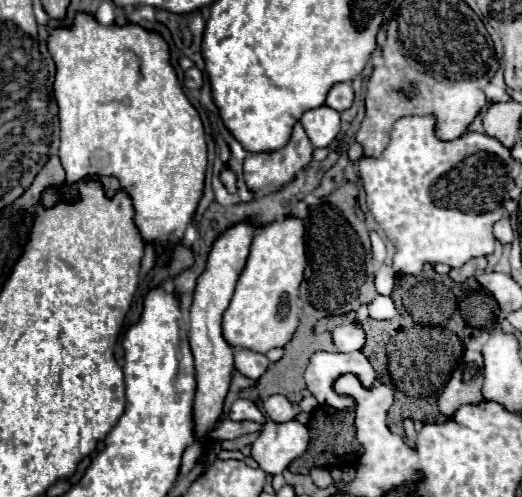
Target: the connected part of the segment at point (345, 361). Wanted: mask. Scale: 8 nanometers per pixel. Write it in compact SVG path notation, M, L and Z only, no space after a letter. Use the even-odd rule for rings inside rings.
M360 351L314 353L306 371L304 371L304 379L306 379L310 393L318 399L318 403L330 405L334 409L350 409L350 407L354 407L352 397L338 395L334 391L334 381L344 373L354 373L366 389L372 387L372 383L376 379L376 373L374 373L370 361Z

